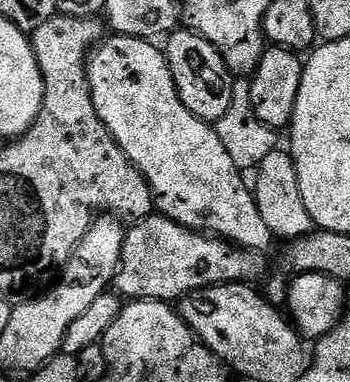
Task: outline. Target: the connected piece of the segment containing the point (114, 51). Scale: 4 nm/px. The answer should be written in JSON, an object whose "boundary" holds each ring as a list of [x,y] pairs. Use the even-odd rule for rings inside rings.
{"boundary":[[[110,35],[98,42],[88,54],[86,78],[90,84],[96,115],[108,127],[116,143],[128,159],[144,175],[154,196],[154,208],[161,216],[172,219],[189,229],[205,231],[240,249],[263,251],[276,237],[270,233],[257,207],[251,186],[246,186],[243,170],[232,161],[227,148],[220,141],[215,126],[202,121],[180,99],[165,52],[157,44],[141,37]]]}

